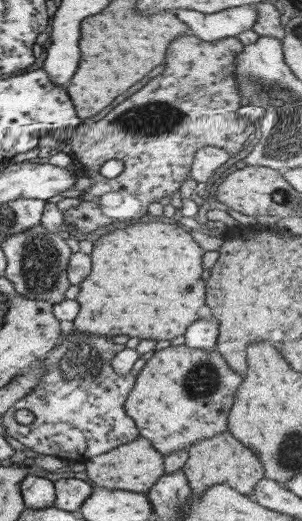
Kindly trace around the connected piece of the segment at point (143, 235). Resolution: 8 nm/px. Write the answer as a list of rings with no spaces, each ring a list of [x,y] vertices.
[[[161,222],[127,223],[123,230],[113,230],[93,242],[91,274],[79,282],[75,300],[79,310],[72,320],[72,328],[85,334],[113,337],[127,334],[139,340],[171,340],[185,332],[195,322],[197,310],[203,306],[203,282],[201,282],[201,256],[203,249],[177,224]]]

